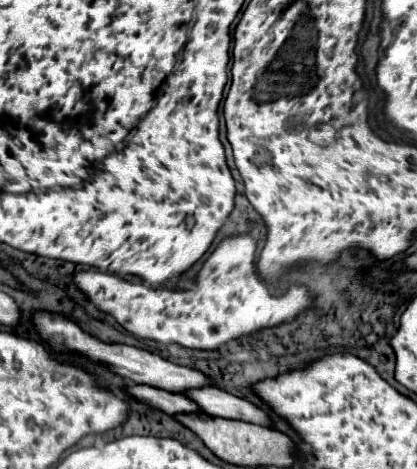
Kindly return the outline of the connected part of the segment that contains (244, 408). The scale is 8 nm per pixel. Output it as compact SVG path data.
M204 386L200 390L186 390L182 394L186 398L192 398L192 402L196 402L196 406L210 416L234 418L234 420L260 424L260 426L270 426L268 414L264 410L260 410L248 400L226 394L224 390L218 390L214 386Z

